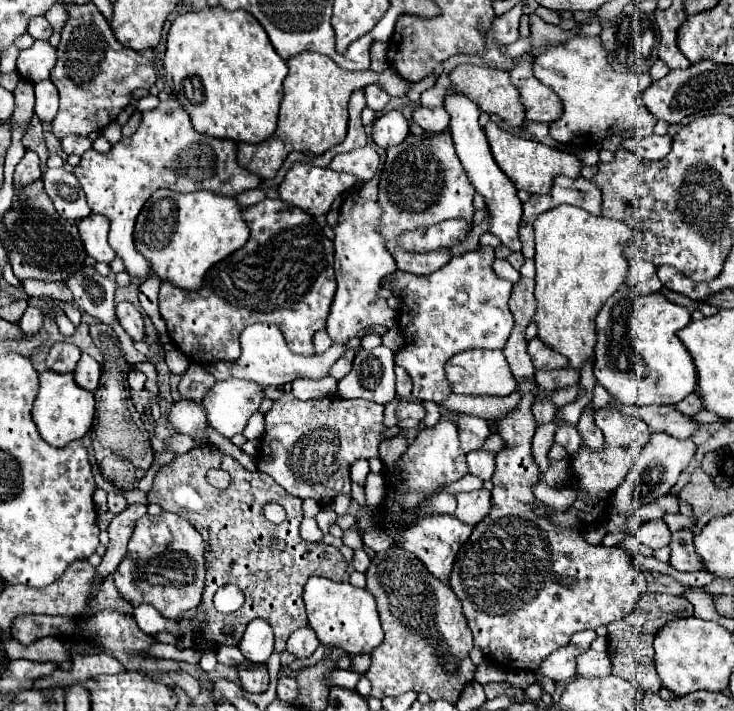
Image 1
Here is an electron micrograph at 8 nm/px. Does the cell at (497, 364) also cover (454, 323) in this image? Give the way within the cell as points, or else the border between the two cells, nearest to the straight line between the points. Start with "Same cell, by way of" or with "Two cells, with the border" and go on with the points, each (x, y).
Two cells, with the border (453, 393), (450, 383), (446, 378), (445, 367), (446, 364), (449, 363), (449, 361), (457, 353), (472, 348), (503, 350)

